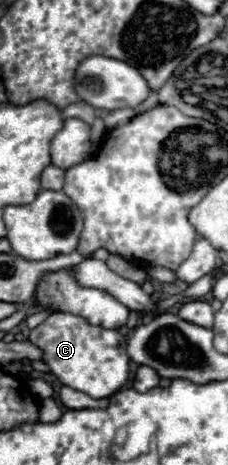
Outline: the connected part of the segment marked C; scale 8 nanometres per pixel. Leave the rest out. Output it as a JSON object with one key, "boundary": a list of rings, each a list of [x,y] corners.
{"boundary":[[[51,313],[29,335],[29,341],[43,349],[43,361],[57,375],[57,379],[77,391],[83,391],[95,399],[111,397],[117,393],[129,377],[127,339],[117,329],[105,329],[87,323],[87,319],[71,313]]]}

